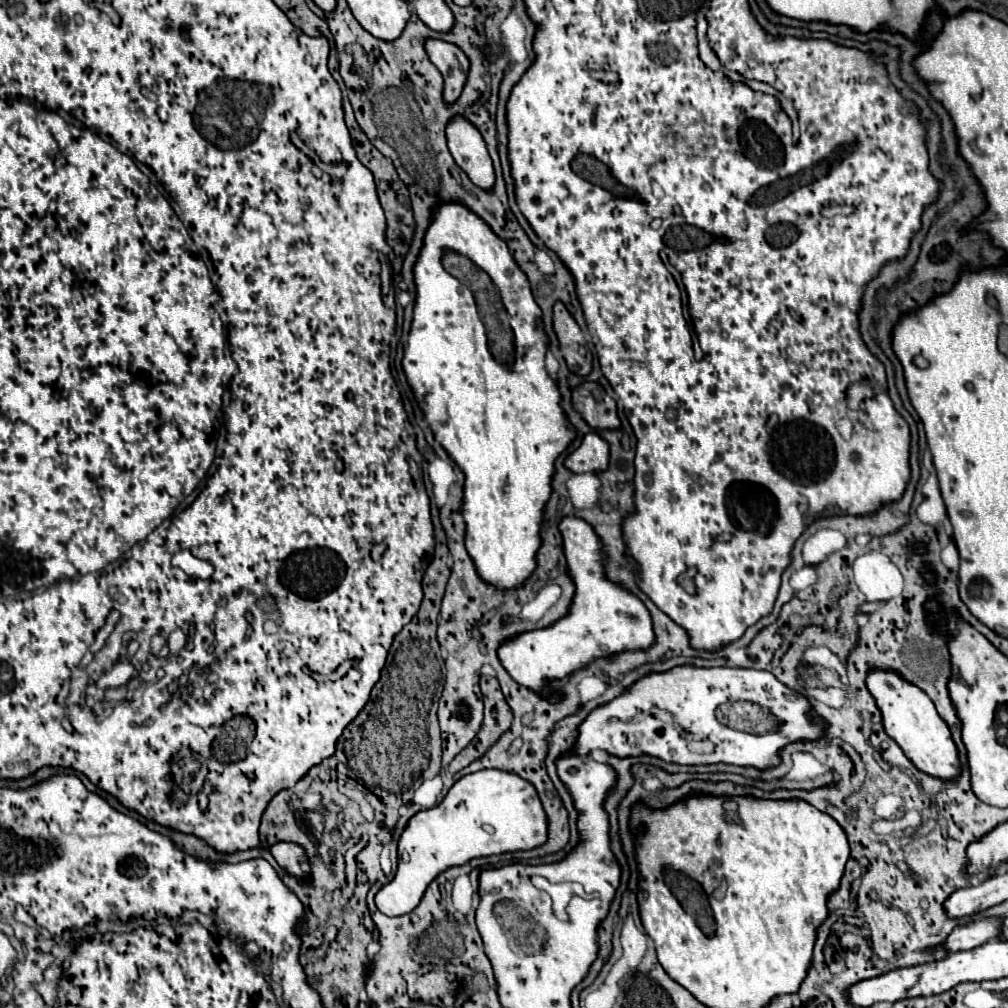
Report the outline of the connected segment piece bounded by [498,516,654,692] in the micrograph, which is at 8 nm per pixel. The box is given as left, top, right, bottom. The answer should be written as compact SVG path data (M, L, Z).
M564 516L558 528L564 538L568 576L576 586L568 614L546 628L522 632L498 646L498 658L506 672L518 684L536 692L544 692L548 680L564 678L584 668L594 658L612 656L622 650L648 648L654 642L652 620L646 606L636 596L604 578L600 538L594 534L592 526L576 516Z

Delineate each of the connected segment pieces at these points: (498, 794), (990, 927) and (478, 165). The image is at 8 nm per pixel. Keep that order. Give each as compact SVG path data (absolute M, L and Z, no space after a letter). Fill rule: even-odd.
M478 770L478 772L466 774L448 790L448 794L438 806L430 810L420 810L408 820L398 840L398 854L400 854L398 870L394 878L388 884L384 884L374 896L376 908L386 916L408 914L418 906L428 884L446 868L466 864L468 860L480 858L480 856L492 856L492 854L516 852L516 850L532 850L546 840L546 826L548 826L548 820L544 816L544 810L540 808L536 790L532 788L532 784L528 784L520 776L502 772L502 770ZM404 852L408 854L408 860L402 858Z
M984 918L978 922L970 922L966 926L956 926L942 944L936 946L936 950L946 950L948 954L962 952L962 950L972 950L990 938L998 936L998 926L1000 920L996 918Z
M456 114L446 124L446 140L452 158L468 178L480 188L492 188L494 168L478 128L464 116Z

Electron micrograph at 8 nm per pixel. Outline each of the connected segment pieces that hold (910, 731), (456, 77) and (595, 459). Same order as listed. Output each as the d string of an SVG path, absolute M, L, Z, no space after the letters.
M872 668L866 674L866 688L876 700L876 706L882 714L882 724L886 734L902 748L902 752L914 762L914 766L930 776L952 778L960 772L958 752L952 742L950 730L944 720L938 716L932 700L924 690L914 686L912 682L904 680L896 670L878 670Z
M426 38L424 48L426 48L430 62L444 76L444 100L454 102L462 92L464 80L468 76L470 60L466 58L466 54L456 44L450 44L444 40Z
M590 432L582 438L582 444L564 460L564 466L570 472L600 472L608 466L608 444L604 444L596 432Z

